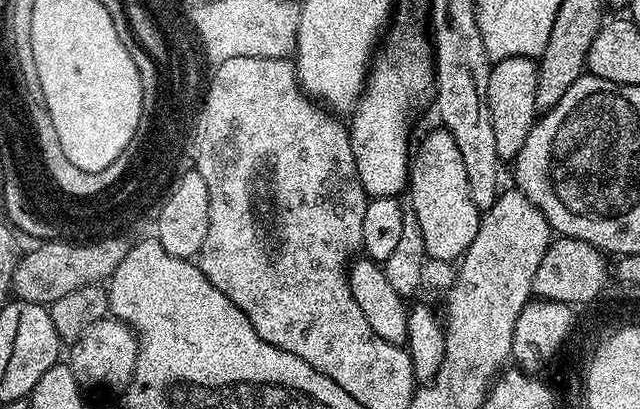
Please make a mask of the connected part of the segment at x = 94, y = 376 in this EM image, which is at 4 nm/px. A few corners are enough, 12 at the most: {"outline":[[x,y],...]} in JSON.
{"outline":[[105,317],[66,362],[85,392],[120,393],[132,379],[135,331]]}

